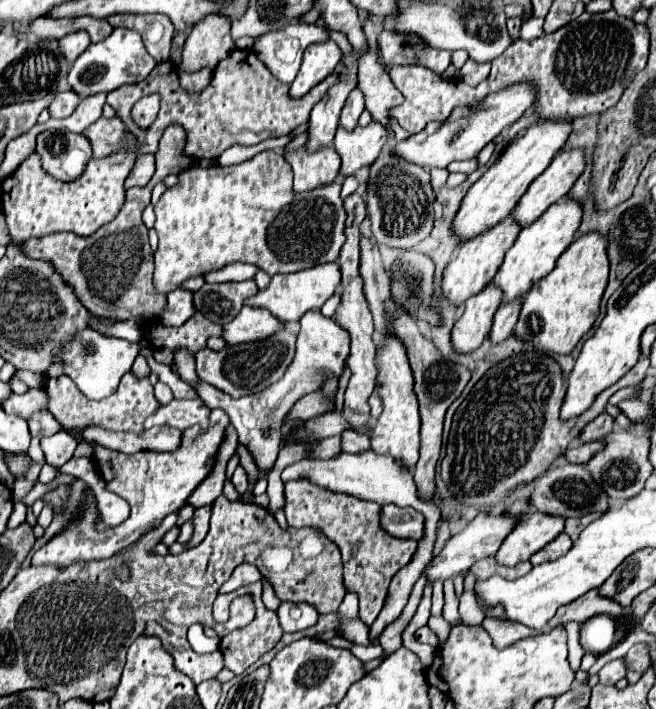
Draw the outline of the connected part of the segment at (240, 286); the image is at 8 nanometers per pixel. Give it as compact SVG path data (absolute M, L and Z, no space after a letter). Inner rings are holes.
M230 281L230 283L206 283L194 293L196 311L204 313L206 319L226 325L240 313L244 299L258 293L256 281Z

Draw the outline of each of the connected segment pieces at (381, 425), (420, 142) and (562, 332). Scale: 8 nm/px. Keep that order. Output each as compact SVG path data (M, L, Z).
M388 335L386 337L386 345L384 349L378 349L380 355L380 397L384 403L384 411L378 417L370 441L372 441L372 449L378 455L390 455L394 459L398 459L408 471L412 471L412 465L416 465L418 461L418 449L420 449L420 413L418 413L418 401L414 395L414 379L412 379L412 371L408 365L408 357L406 351L402 347L402 343L394 337Z
M512 85L508 89L502 89L498 93L490 93L488 99L484 99L478 107L470 109L454 109L448 121L442 123L428 123L420 133L410 135L404 141L398 141L392 149L396 157L420 165L424 169L432 167L448 167L448 163L458 161L458 159L472 159L476 157L486 143L490 143L500 131L508 125L512 125L516 119L524 115L528 107L532 107L536 99L534 87L532 85Z
M586 233L570 243L570 247L560 255L554 271L550 271L526 295L520 319L514 329L514 337L518 341L532 343L536 349L568 355L598 319L600 299L606 289L606 283L608 283L606 241L598 237L598 233Z

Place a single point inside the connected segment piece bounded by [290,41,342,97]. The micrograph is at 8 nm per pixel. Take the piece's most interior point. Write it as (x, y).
(320, 60)

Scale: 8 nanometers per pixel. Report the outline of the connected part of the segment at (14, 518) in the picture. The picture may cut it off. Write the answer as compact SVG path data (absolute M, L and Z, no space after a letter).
M14 502L13 512L8 520L7 528L16 528L26 520L27 507L22 502Z

